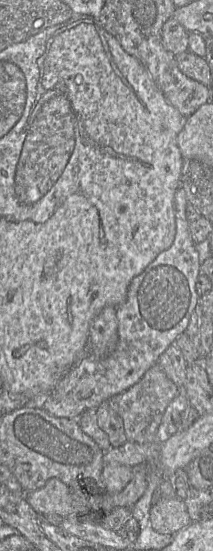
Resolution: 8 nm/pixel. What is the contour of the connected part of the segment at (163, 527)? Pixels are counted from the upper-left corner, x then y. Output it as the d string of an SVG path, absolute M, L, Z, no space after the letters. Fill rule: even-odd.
M177 496L155 502L150 509L150 524L160 534L174 535L192 523L185 502Z

